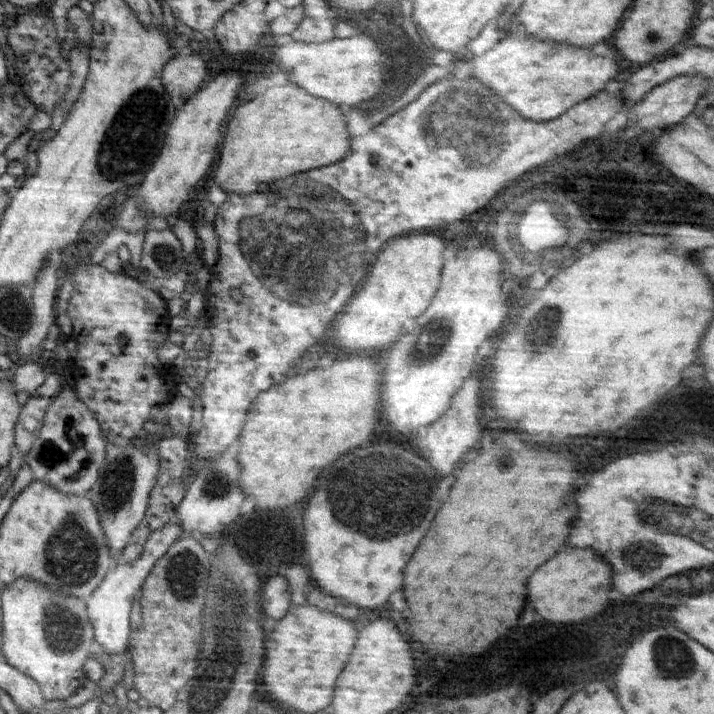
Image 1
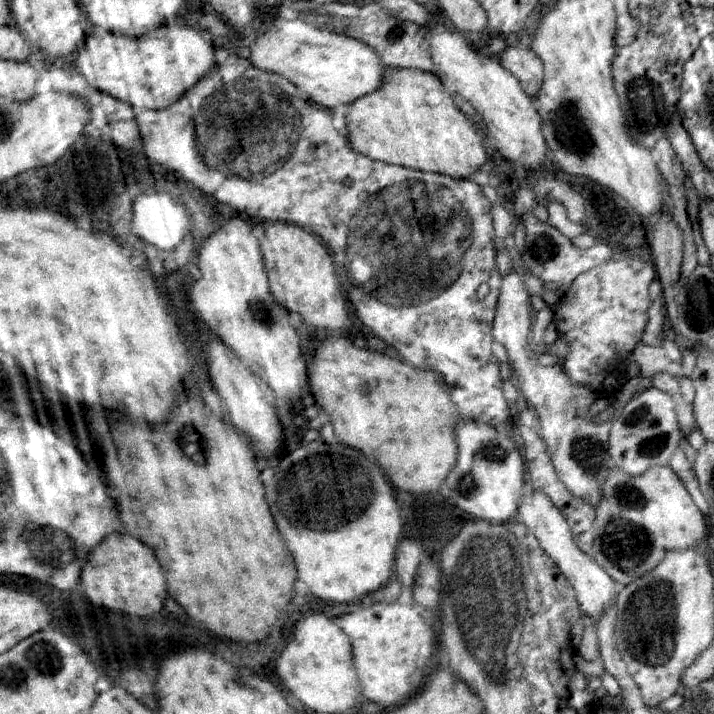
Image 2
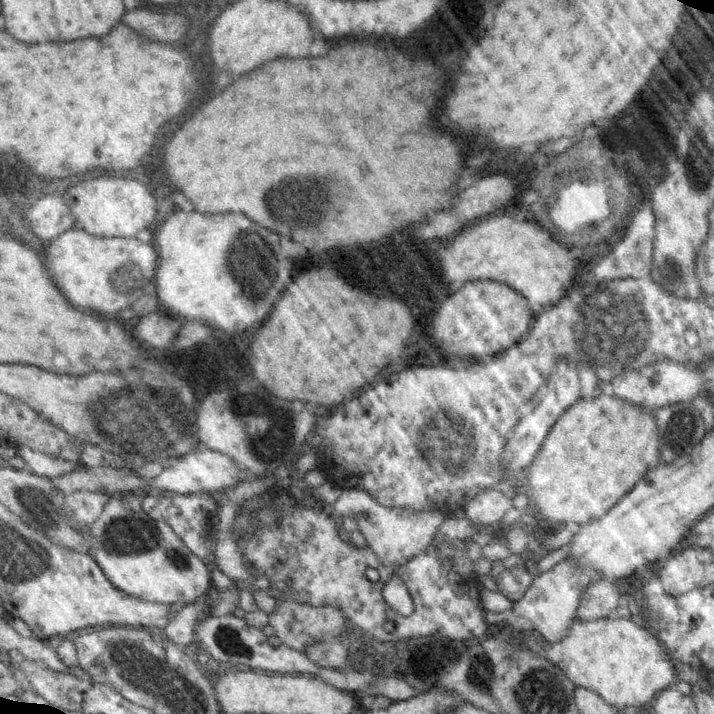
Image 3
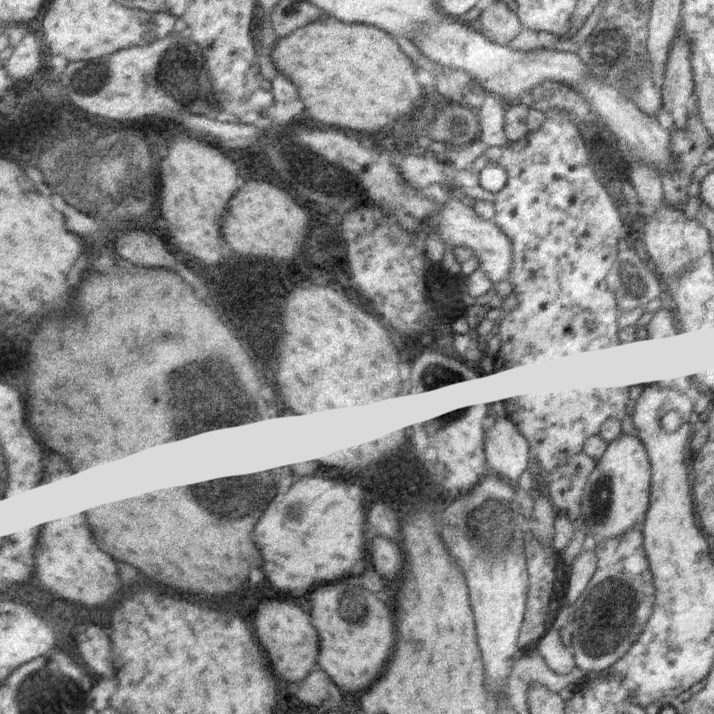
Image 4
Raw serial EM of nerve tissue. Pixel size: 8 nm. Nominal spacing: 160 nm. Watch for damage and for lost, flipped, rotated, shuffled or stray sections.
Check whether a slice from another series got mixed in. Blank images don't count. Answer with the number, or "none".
none

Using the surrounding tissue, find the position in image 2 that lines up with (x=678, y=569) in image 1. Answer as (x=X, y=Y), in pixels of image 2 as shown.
(x=35, y=569)

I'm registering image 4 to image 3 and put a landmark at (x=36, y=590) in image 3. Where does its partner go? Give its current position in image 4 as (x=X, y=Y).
(x=688, y=598)

